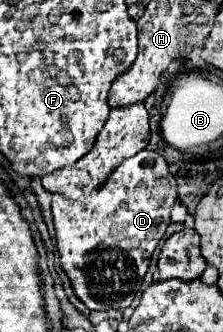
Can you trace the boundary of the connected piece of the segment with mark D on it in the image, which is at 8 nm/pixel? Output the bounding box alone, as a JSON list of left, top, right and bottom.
[52,150,178,310]

